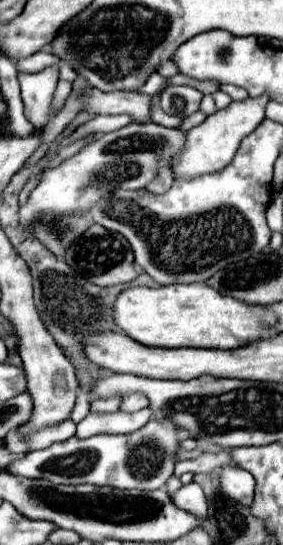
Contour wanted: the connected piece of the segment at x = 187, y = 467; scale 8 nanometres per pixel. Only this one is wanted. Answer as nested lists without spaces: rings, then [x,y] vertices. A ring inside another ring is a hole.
[[[194,459],[194,460],[183,460],[179,461],[174,469],[174,475],[176,477],[181,477],[184,473],[191,472],[193,474],[199,474],[200,460]]]

